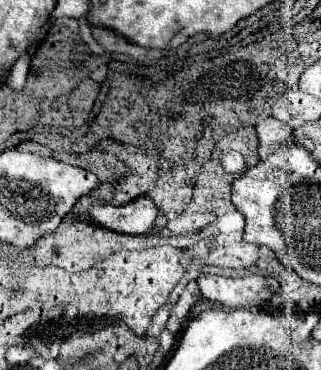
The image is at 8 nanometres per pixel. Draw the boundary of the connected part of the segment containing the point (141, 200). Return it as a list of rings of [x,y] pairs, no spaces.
[[[138,196],[124,206],[94,206],[90,216],[98,226],[122,234],[146,234],[154,226],[158,208],[148,196]]]

